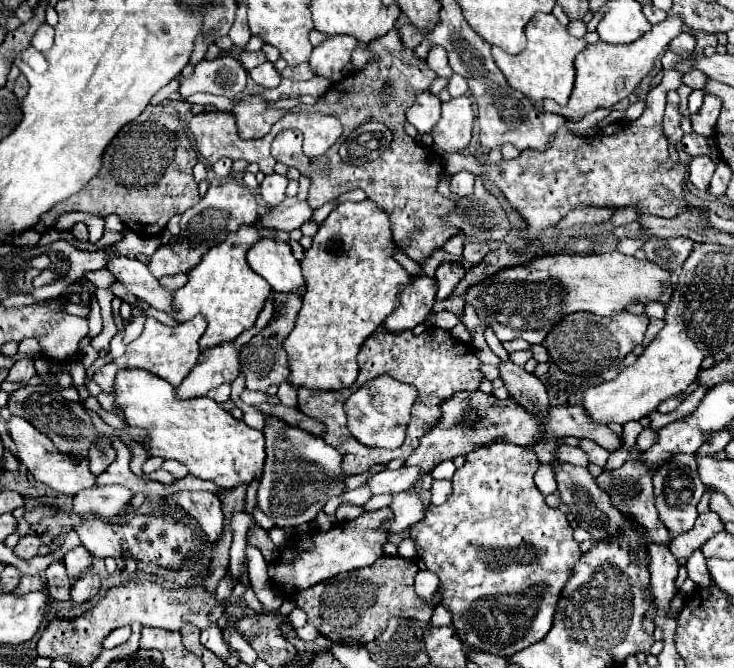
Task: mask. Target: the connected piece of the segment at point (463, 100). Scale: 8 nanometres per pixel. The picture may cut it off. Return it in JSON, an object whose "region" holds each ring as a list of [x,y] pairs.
{"region":[[[462,95],[442,103],[442,117],[432,129],[434,145],[438,153],[454,153],[468,147],[472,137],[474,109],[472,99]]]}

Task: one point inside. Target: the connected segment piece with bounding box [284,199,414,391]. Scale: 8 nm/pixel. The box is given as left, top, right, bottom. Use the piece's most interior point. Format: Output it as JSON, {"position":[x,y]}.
{"position":[353,281]}

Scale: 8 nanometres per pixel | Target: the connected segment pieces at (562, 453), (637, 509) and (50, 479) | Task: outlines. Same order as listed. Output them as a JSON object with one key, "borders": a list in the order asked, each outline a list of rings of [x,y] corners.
{"borders":[[[[560,445],[560,447],[556,449],[554,457],[556,457],[558,461],[572,463],[572,465],[582,465],[582,467],[588,465],[588,457],[586,457],[586,453],[582,453],[582,449],[568,447],[568,445]]],[[[628,459],[620,469],[614,469],[614,471],[602,471],[598,477],[596,477],[596,483],[602,491],[608,493],[608,497],[612,499],[612,505],[626,517],[632,517],[634,523],[638,523],[640,527],[644,527],[648,533],[650,533],[650,539],[652,541],[670,541],[670,535],[668,535],[668,529],[662,525],[662,521],[658,519],[658,509],[654,505],[654,489],[652,489],[652,467],[642,461],[642,459]]],[[[12,415],[8,419],[8,431],[16,445],[16,459],[28,467],[28,471],[34,475],[36,481],[42,481],[50,485],[54,491],[66,493],[66,495],[76,495],[80,489],[94,487],[94,477],[88,469],[88,463],[78,461],[74,457],[66,457],[64,453],[58,453],[54,443],[44,433],[38,433],[38,429],[34,429],[26,419]]]]}

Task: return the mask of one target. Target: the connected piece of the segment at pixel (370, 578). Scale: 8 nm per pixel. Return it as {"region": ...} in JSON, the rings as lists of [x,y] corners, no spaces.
{"region":[[[384,555],[370,567],[340,573],[330,581],[298,593],[296,605],[306,611],[308,623],[312,623],[324,637],[342,645],[364,645],[374,641],[374,637],[386,629],[392,617],[430,621],[434,607],[426,605],[414,591],[414,577],[418,571],[420,569],[414,561]]]}

